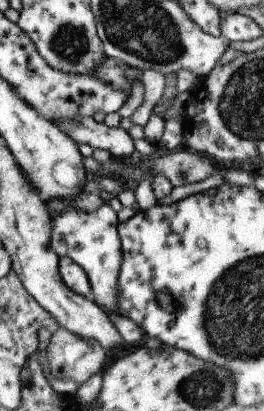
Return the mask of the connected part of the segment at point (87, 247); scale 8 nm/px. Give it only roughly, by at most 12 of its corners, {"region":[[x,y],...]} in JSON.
{"region":[[106,202],[52,220],[50,246],[80,265],[91,300],[118,313],[122,242]]}

